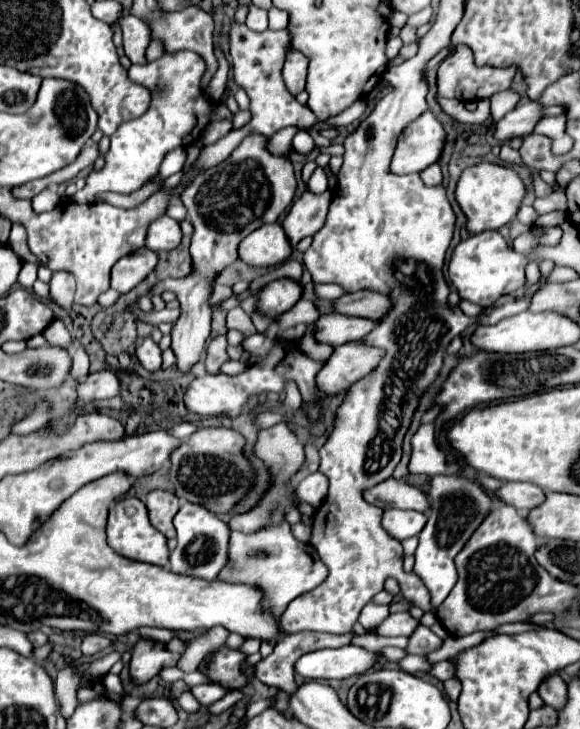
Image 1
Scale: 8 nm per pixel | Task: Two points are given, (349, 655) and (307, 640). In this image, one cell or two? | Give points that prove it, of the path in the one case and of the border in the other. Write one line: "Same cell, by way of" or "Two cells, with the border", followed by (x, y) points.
Two cells, with the border (296, 674), (294, 666), (301, 655), (316, 651), (317, 649), (339, 648), (350, 644)

